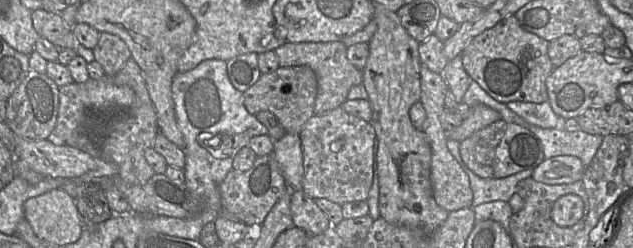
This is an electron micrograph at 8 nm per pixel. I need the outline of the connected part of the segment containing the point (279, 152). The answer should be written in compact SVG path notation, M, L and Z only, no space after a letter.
M286 133L275 141L273 154L288 186L293 191L302 190L304 168L299 135Z

